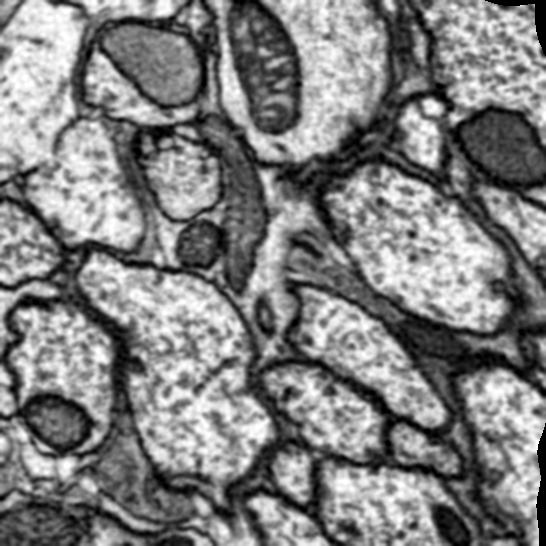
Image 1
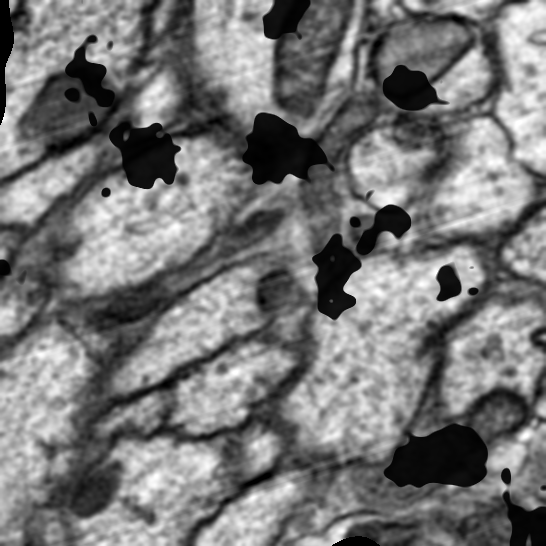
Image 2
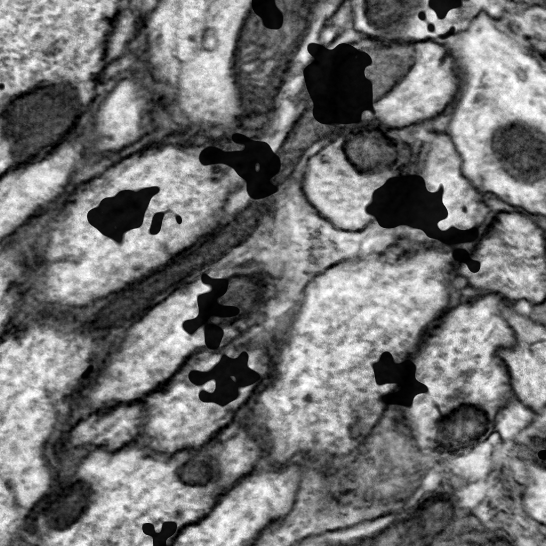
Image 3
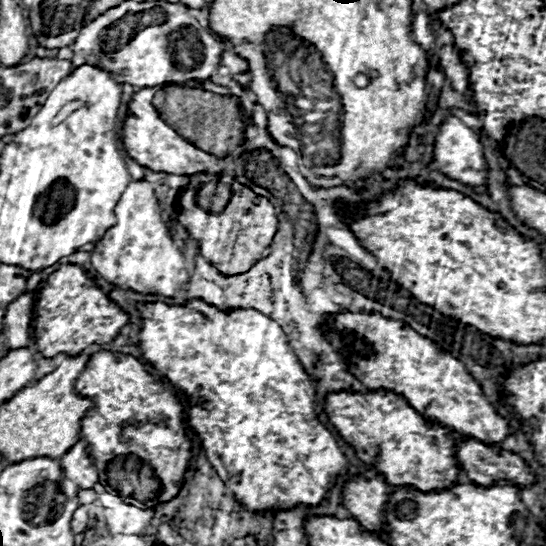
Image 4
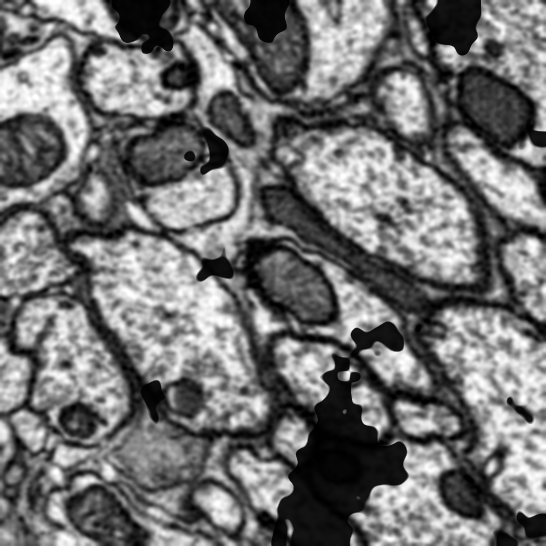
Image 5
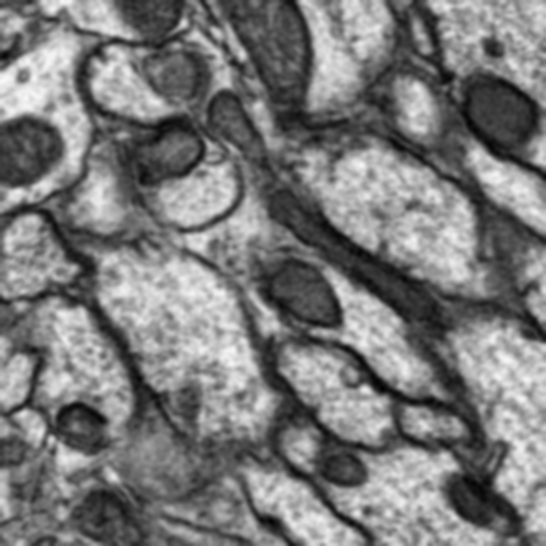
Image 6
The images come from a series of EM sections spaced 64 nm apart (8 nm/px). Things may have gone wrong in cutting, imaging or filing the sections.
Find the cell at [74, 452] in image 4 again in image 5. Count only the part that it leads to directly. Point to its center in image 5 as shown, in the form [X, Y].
[31, 431]

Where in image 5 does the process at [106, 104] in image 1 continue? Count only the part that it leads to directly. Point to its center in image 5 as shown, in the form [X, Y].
[128, 81]

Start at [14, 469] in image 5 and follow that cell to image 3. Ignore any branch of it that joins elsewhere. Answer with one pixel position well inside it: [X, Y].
[519, 471]

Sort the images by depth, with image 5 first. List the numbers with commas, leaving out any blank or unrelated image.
5, 6, 3, 4, 2, 1

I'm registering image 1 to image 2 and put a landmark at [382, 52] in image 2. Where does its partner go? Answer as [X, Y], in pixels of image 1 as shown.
[192, 62]

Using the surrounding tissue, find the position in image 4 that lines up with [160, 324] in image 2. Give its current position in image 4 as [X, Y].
[469, 378]

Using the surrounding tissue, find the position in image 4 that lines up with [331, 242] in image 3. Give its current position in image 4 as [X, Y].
[250, 284]

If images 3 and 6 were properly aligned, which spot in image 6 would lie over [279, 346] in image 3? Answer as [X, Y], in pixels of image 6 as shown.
[266, 346]

